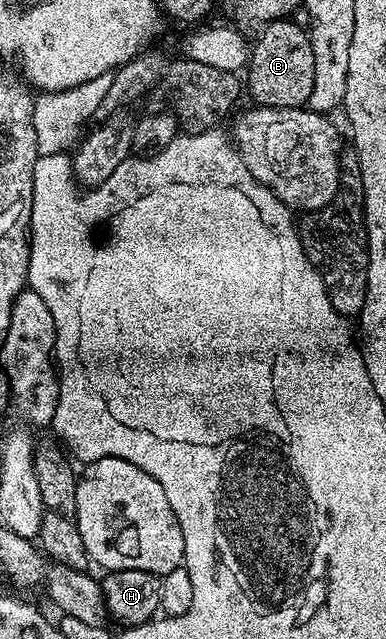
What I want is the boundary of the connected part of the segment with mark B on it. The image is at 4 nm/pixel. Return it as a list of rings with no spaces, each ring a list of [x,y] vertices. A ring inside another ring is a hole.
[[[293,18],[270,20],[260,29],[261,37],[257,44],[252,45],[247,73],[249,72],[249,84],[247,80],[247,92],[253,95],[252,103],[267,108],[299,108],[308,105],[311,98],[311,86],[315,86],[315,54],[309,41],[308,31],[293,21]]]

